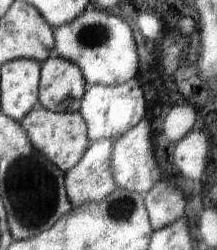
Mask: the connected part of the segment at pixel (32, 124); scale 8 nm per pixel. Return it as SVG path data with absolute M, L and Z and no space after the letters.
M39 104L31 109L20 123L26 130L32 145L41 153L46 154L64 173L74 168L90 149L89 129L80 111L73 113L52 112L46 106Z

